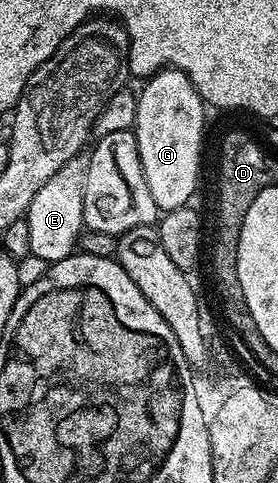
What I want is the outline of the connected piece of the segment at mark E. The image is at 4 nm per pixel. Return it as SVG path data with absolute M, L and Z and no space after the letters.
M66 171L53 174L27 207L25 217L29 226L29 246L34 259L54 262L64 260L76 251L81 233L84 231L83 222L83 186L78 175L67 176Z

